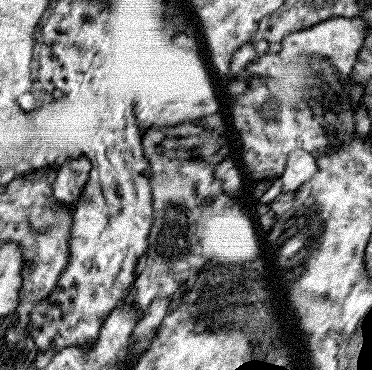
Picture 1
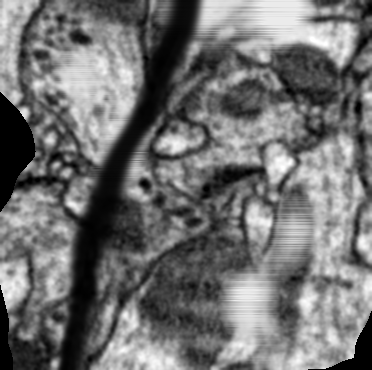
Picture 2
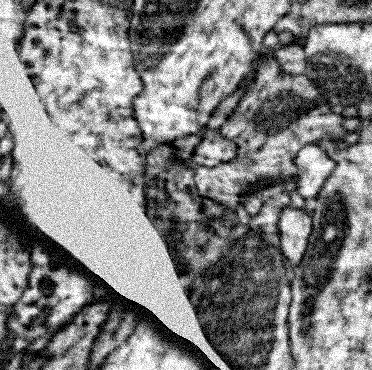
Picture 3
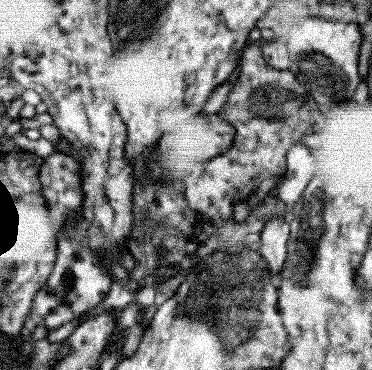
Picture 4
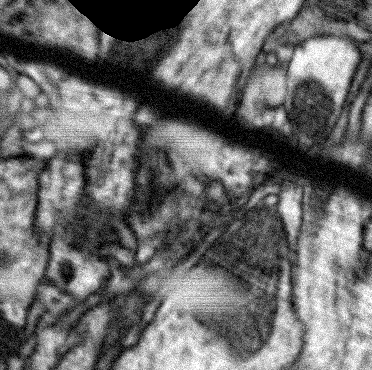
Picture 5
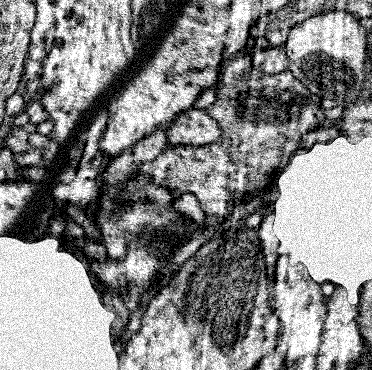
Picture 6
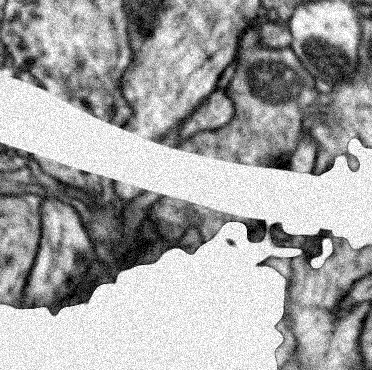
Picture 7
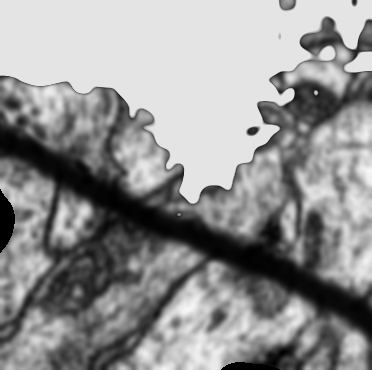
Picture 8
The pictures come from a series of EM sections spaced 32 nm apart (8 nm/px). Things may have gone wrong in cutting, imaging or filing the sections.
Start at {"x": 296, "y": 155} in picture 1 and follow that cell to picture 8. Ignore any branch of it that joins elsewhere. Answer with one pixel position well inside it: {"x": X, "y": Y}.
{"x": 289, "y": 221}

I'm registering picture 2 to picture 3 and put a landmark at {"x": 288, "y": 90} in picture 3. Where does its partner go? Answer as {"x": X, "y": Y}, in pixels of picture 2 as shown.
{"x": 254, "y": 80}

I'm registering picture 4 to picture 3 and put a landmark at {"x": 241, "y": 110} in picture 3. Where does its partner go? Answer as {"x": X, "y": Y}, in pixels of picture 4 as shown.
{"x": 237, "y": 92}

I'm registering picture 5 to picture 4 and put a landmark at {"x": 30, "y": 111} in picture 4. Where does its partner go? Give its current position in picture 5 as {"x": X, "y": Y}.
{"x": 28, "y": 105}

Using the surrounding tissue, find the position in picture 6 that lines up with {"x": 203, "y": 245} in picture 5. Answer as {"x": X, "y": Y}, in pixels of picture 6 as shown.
{"x": 181, "y": 254}

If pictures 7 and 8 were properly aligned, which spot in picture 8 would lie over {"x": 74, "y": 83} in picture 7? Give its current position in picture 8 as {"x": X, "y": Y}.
{"x": 67, "y": 145}

